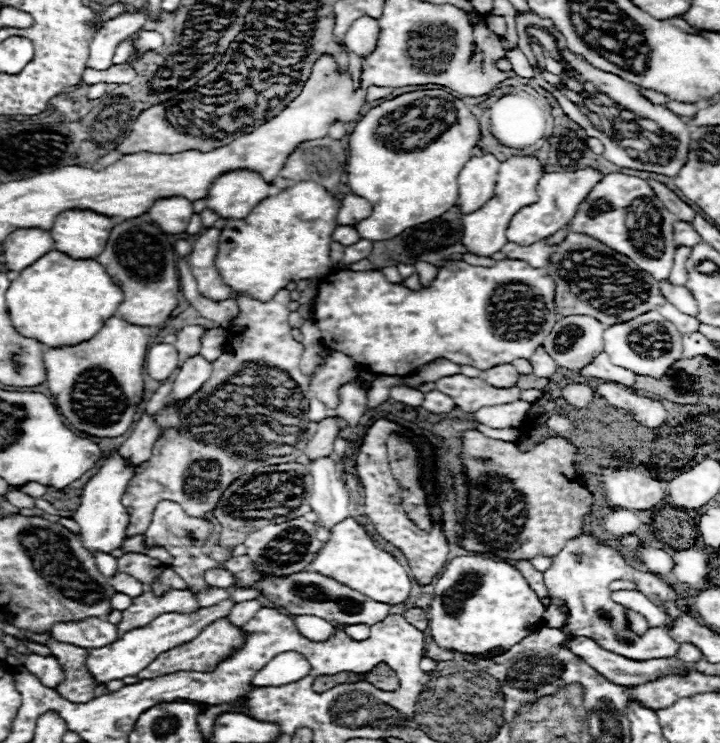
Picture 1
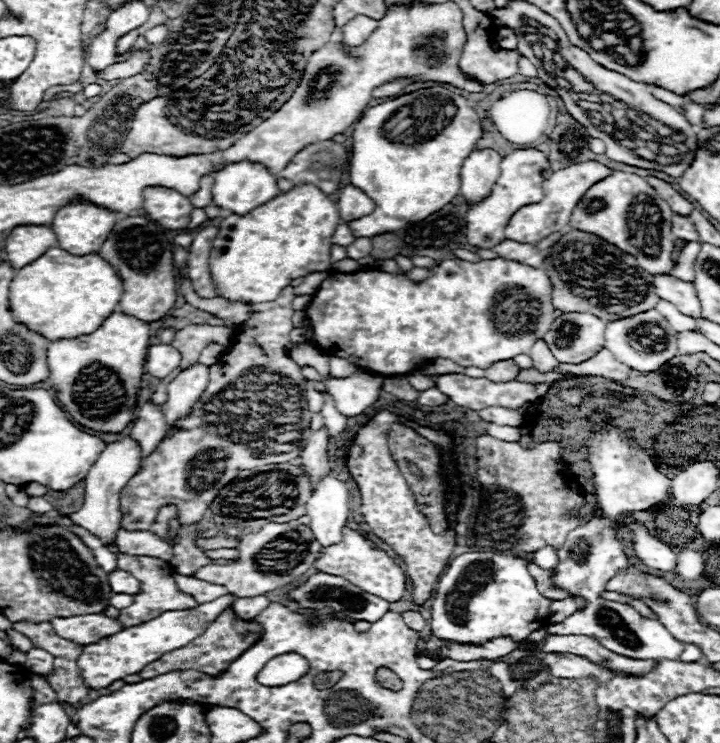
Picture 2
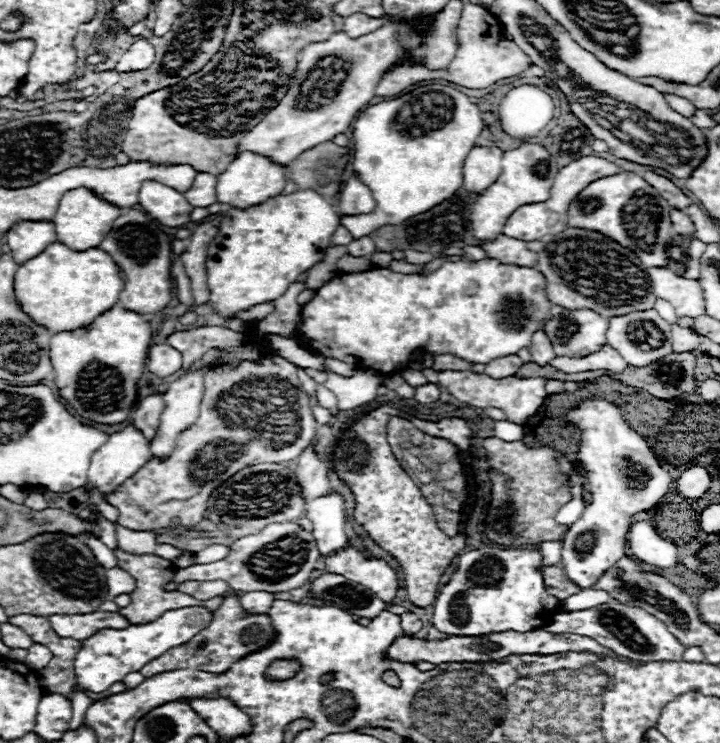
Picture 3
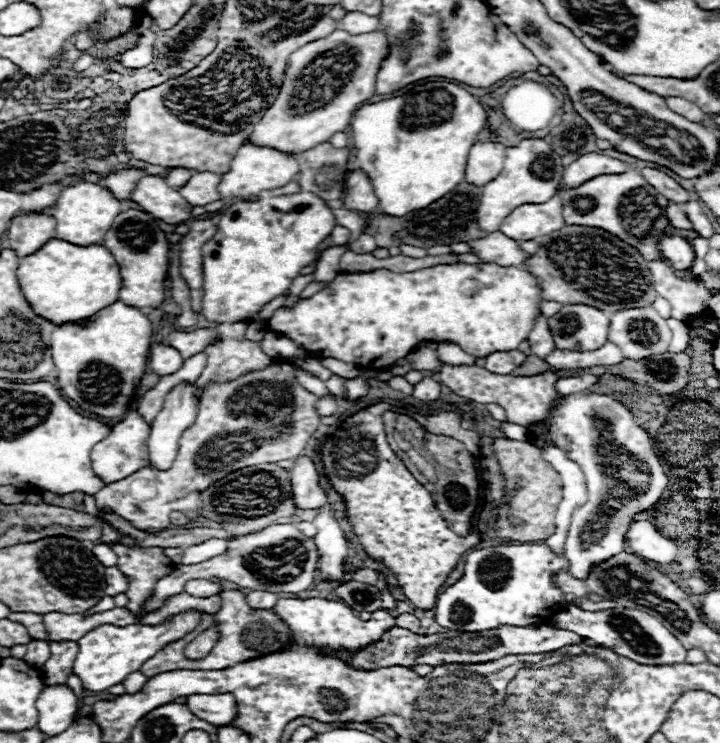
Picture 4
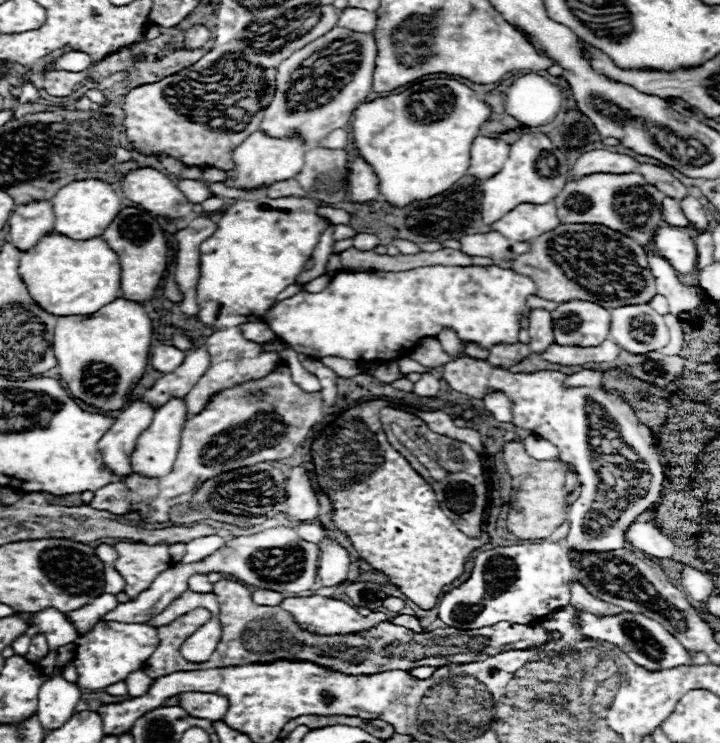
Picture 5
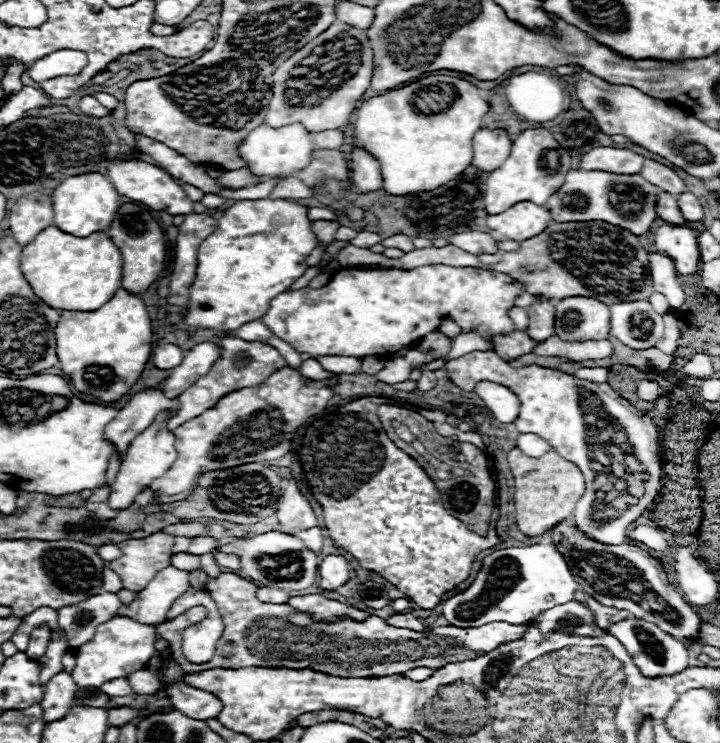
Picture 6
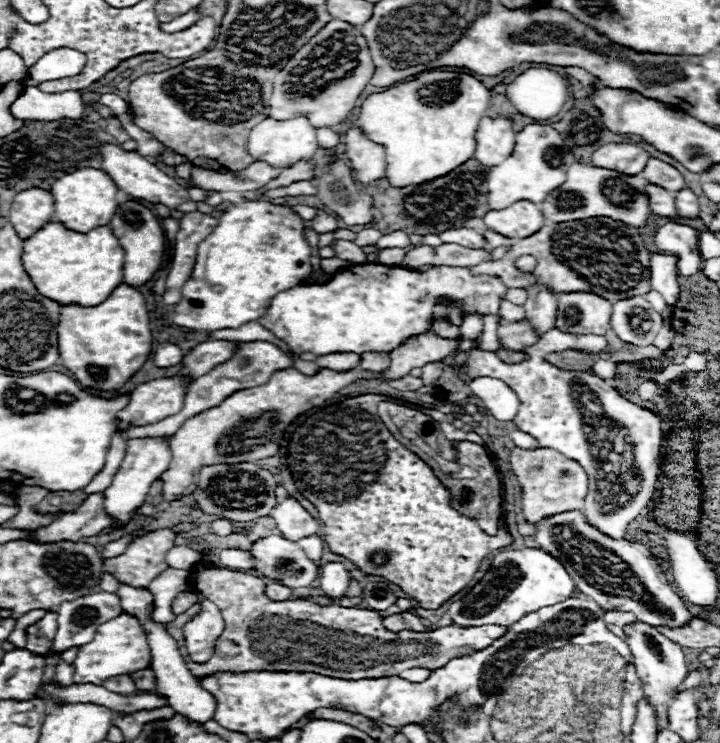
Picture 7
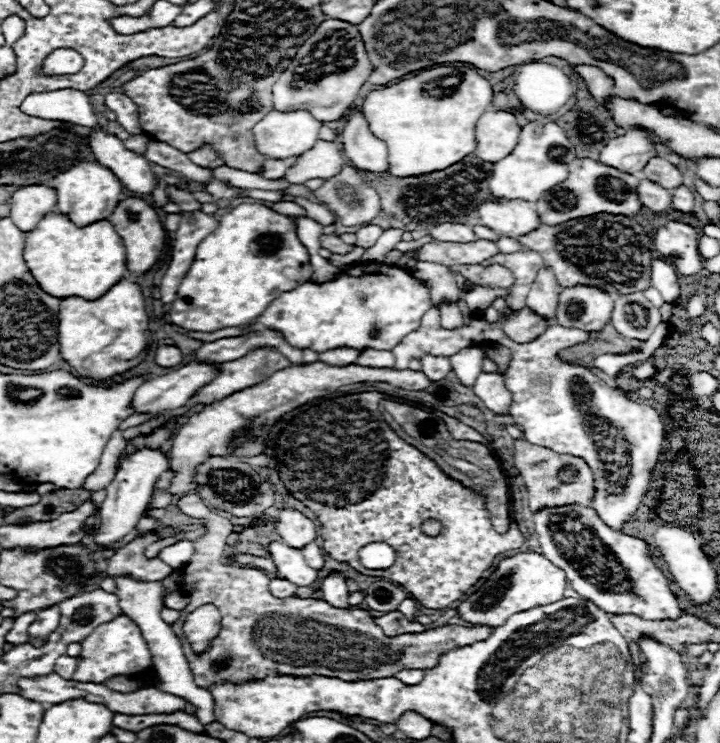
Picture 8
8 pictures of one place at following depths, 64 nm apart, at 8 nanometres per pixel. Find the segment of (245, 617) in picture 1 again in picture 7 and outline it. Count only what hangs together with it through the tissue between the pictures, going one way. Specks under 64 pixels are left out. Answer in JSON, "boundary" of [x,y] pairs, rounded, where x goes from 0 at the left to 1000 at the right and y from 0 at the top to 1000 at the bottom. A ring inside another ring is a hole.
{"boundary":[[[378,783],[378,786],[369,786],[367,799],[369,799],[375,808],[400,808],[400,805],[403,805],[403,791]]]}

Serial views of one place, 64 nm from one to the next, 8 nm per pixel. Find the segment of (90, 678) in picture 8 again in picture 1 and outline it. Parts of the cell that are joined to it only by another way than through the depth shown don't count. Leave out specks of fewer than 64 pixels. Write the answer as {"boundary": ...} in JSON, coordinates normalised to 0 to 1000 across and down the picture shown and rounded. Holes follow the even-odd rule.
{"boundary":[[[317,805],[317,808],[308,808],[306,813],[300,816],[292,816],[292,818],[278,818],[275,824],[269,826],[225,826],[219,829],[211,840],[206,840],[203,845],[189,845],[189,848],[181,848],[175,851],[169,859],[164,859],[158,867],[153,869],[144,869],[144,872],[128,872],[122,875],[125,883],[122,883],[122,902],[128,907],[128,913],[136,918],[136,921],[147,921],[153,915],[169,915],[175,910],[189,910],[194,902],[200,902],[219,880],[236,875],[236,872],[244,872],[256,864],[264,864],[269,856],[275,856],[275,851],[281,845],[286,845],[286,840],[314,829],[319,824],[319,818],[325,816],[325,810]]]}

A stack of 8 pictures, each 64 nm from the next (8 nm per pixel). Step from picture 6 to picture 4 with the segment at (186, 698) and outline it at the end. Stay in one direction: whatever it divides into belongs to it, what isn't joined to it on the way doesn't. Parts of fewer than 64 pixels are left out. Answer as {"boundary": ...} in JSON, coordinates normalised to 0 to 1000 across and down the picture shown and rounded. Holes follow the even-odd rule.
{"boundary":[[[269,934],[261,937],[258,950],[272,961],[275,966],[292,972],[294,977],[322,977],[325,966],[331,964],[325,937],[319,934],[300,934],[300,937],[286,937],[286,934]]]}

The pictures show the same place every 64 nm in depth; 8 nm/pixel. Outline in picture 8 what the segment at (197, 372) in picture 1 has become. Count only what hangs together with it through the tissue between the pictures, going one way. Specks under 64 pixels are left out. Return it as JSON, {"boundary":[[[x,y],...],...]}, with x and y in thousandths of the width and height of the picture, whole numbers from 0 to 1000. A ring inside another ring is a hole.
{"boundary":[[[197,603],[186,611],[181,611],[167,633],[161,635],[158,646],[150,651],[147,657],[147,670],[142,676],[142,686],[139,686],[139,694],[142,694],[142,705],[139,711],[133,713],[133,735],[139,740],[150,740],[158,729],[164,729],[167,724],[172,724],[186,708],[189,703],[200,694],[203,689],[203,681],[208,676],[208,668],[211,668],[211,657],[214,657],[214,649],[217,643],[233,633],[233,616],[225,606],[211,606],[211,603]]]}

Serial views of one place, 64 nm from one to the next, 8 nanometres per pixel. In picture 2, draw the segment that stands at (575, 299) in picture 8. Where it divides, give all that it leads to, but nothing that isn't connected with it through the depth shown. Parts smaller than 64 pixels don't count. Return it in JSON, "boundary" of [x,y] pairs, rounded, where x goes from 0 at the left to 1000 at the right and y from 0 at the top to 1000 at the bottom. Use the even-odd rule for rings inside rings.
{"boundary":[[[817,420],[781,423],[758,447],[756,460],[775,487],[806,490],[839,468],[842,433]]]}

